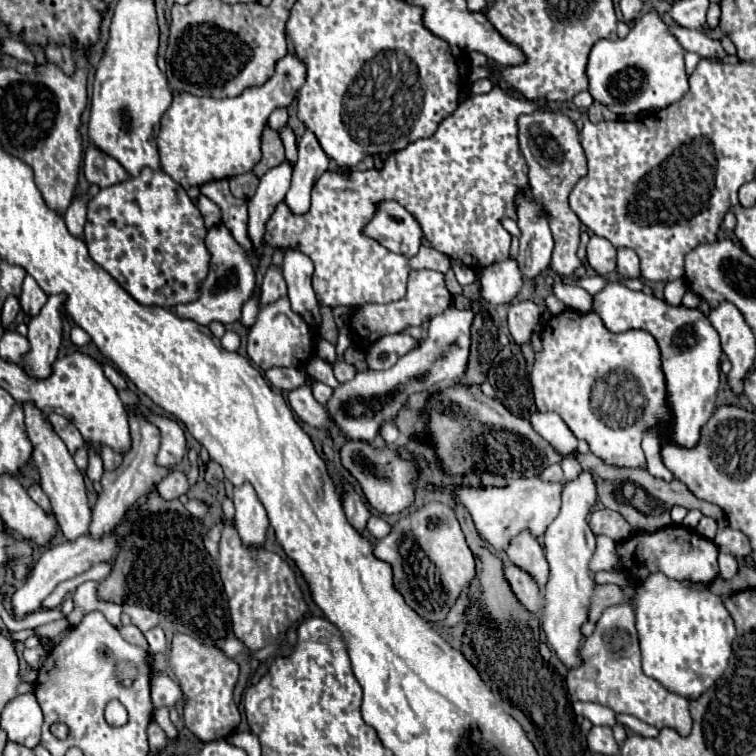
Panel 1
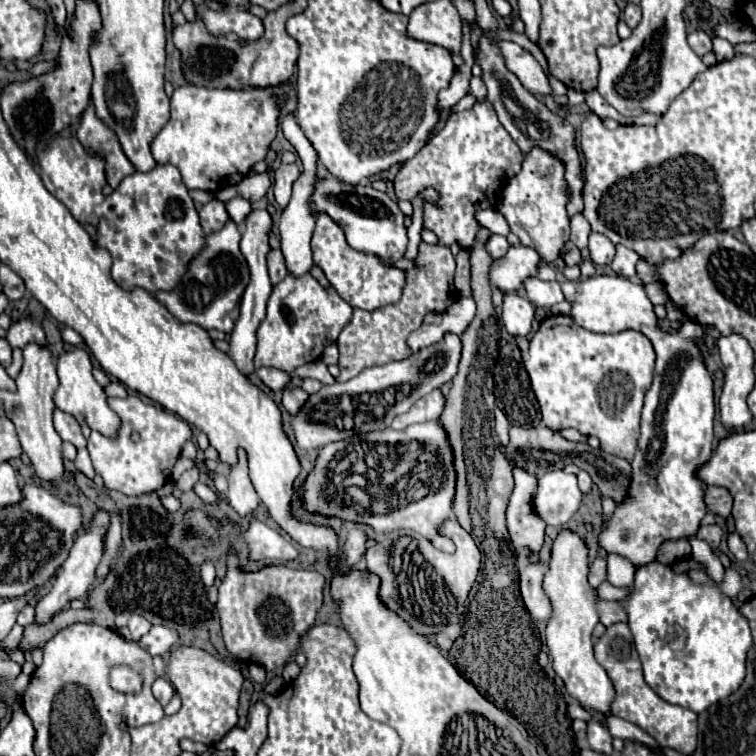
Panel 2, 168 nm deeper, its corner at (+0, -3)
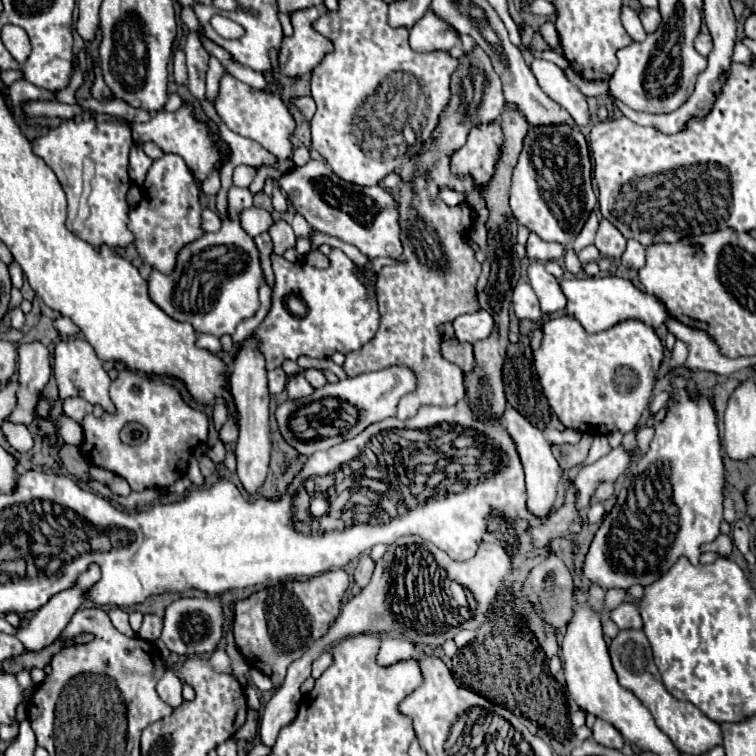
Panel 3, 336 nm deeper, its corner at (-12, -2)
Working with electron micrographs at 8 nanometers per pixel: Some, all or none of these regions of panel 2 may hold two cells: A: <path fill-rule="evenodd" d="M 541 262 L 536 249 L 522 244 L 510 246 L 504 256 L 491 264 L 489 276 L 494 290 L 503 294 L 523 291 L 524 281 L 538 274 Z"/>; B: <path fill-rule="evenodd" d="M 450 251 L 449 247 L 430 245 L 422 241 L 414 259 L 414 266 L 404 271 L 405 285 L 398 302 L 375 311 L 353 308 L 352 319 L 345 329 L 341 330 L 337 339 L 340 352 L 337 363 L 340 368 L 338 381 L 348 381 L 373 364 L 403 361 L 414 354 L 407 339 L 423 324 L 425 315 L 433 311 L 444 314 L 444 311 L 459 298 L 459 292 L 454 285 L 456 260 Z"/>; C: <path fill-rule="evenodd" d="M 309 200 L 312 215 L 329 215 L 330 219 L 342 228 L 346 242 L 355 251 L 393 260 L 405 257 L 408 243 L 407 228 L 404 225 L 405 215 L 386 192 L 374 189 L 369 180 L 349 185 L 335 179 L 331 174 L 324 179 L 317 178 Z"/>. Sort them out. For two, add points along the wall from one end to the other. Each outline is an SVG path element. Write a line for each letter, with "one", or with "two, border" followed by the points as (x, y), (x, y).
A: one
B: one
C: one

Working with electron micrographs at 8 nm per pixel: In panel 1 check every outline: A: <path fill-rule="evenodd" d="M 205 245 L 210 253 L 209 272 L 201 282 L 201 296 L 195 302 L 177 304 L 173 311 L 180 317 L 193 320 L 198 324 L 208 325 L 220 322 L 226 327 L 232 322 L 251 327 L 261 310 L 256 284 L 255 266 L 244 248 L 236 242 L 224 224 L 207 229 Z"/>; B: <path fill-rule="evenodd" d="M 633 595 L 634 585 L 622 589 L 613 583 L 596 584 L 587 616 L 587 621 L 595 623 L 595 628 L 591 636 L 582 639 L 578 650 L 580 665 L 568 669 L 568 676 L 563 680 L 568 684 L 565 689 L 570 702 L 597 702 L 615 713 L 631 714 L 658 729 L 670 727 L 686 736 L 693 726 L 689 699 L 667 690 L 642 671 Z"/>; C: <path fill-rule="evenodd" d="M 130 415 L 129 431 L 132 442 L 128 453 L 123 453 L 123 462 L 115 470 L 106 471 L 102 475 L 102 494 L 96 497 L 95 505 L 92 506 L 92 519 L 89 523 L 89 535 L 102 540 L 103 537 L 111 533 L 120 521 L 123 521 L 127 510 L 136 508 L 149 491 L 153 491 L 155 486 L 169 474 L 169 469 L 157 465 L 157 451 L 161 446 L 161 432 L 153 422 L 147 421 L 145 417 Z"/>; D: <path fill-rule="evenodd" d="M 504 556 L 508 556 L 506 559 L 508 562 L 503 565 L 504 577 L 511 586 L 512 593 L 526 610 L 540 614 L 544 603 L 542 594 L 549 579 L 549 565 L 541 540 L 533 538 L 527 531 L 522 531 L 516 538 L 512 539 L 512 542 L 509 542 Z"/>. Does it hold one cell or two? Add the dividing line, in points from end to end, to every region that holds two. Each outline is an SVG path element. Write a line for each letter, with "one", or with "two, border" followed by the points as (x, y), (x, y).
A: two, border (257, 292), (241, 307), (239, 322)
B: two, border (623, 589), (622, 600), (614, 605), (609, 605), (594, 622)
C: one
D: two, border (508, 562), (510, 561), (528, 573), (538, 586), (541, 594)

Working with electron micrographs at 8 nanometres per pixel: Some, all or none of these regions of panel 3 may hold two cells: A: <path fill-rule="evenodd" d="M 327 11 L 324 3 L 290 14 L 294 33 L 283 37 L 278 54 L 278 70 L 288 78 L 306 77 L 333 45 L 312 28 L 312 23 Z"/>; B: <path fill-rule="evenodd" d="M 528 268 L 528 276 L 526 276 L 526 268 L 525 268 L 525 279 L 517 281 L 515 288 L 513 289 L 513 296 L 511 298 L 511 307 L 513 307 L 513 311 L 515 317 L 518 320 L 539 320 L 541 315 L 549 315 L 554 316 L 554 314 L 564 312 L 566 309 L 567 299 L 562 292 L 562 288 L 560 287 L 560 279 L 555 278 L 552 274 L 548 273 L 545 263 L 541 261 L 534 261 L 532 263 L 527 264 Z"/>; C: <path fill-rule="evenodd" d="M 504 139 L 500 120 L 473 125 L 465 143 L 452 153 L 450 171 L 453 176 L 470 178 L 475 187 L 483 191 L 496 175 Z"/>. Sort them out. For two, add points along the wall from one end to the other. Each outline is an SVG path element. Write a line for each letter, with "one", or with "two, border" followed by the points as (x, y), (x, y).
A: one
B: two, border (525, 278), (535, 293), (543, 314)
C: one

